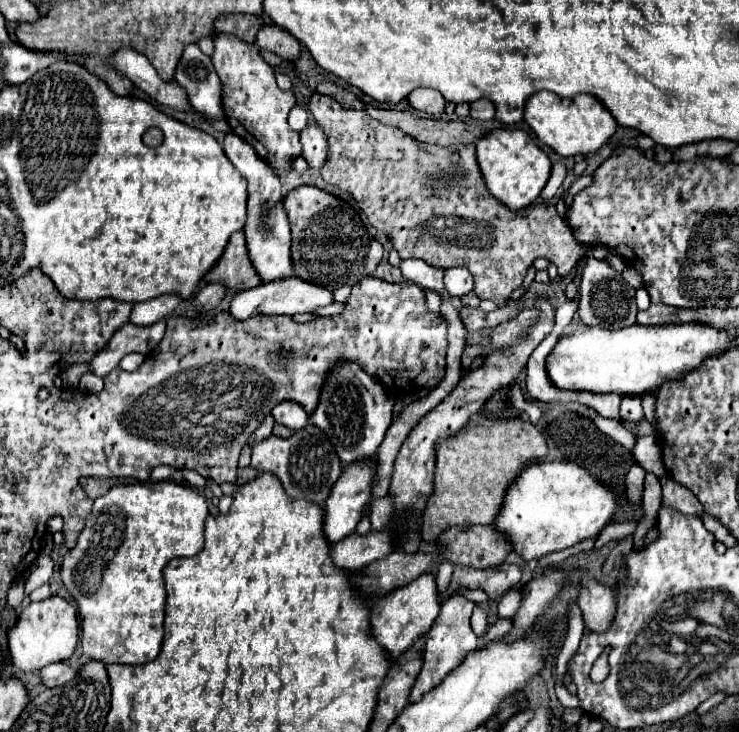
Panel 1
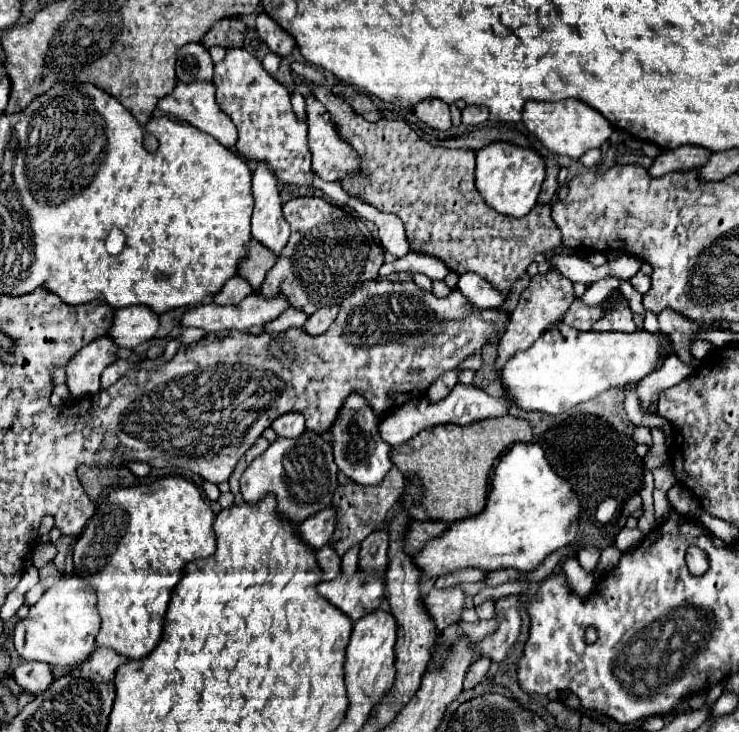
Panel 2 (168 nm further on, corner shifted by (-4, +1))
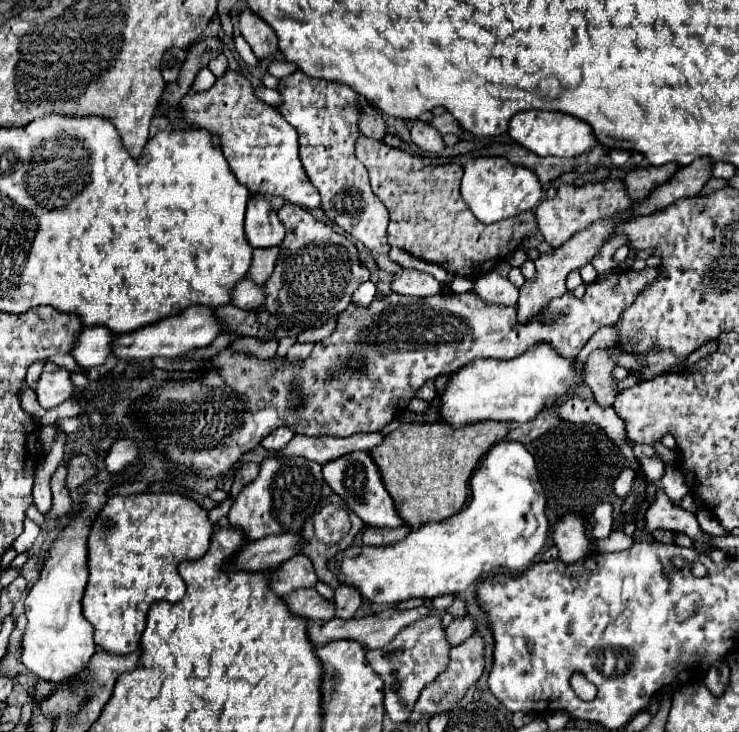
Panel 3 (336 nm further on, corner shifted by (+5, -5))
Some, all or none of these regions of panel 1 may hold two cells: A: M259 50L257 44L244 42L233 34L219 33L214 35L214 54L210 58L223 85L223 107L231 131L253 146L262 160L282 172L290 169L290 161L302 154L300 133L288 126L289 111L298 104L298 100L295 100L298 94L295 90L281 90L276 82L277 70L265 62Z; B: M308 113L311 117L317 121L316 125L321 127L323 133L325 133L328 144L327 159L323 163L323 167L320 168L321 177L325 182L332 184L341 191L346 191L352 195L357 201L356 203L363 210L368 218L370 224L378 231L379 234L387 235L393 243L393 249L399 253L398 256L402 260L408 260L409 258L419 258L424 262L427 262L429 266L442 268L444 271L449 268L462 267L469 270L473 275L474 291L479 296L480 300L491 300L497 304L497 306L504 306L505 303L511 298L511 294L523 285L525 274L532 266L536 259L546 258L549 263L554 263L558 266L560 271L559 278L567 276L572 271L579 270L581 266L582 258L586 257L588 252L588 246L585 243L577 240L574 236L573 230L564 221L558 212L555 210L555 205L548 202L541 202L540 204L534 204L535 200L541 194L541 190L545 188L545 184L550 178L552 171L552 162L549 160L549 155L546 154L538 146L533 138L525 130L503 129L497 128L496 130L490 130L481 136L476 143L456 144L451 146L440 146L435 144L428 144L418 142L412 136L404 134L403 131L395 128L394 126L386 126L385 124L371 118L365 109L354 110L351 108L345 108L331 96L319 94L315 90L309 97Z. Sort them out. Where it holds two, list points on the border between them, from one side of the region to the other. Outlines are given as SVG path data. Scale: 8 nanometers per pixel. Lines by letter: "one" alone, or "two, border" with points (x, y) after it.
A: one
B: two, border (475, 143), (476, 162), (488, 191), (512, 209), (533, 203)

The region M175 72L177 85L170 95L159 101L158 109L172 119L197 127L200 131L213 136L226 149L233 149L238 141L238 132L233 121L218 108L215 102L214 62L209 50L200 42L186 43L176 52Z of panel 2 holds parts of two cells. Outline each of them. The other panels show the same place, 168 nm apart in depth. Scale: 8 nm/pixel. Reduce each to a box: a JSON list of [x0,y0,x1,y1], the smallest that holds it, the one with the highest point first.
[[175,42,215,83],[158,81,238,150]]

